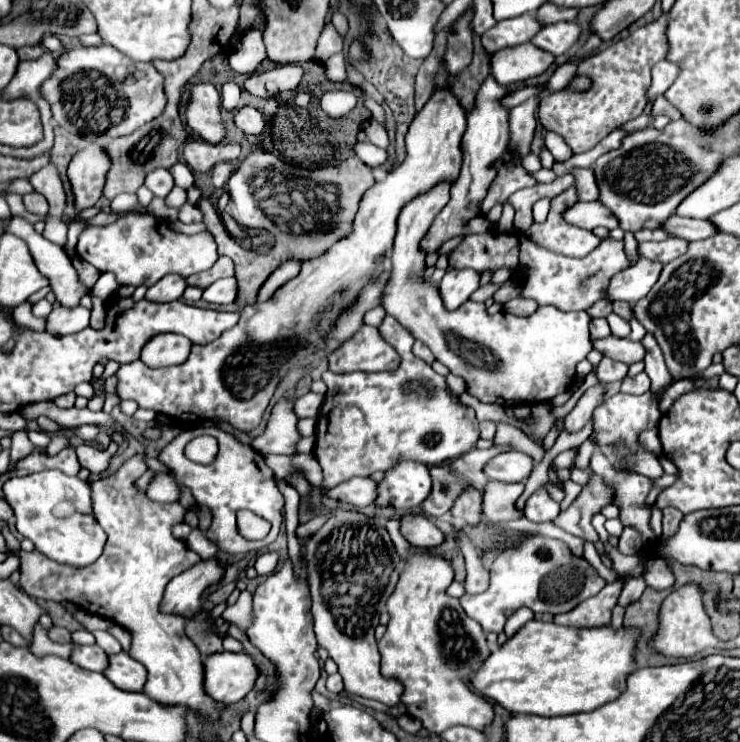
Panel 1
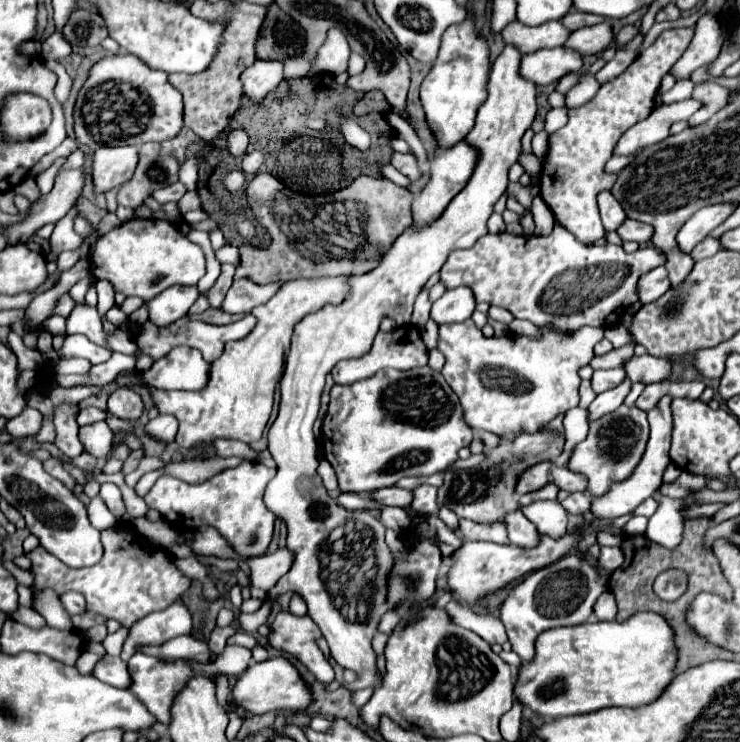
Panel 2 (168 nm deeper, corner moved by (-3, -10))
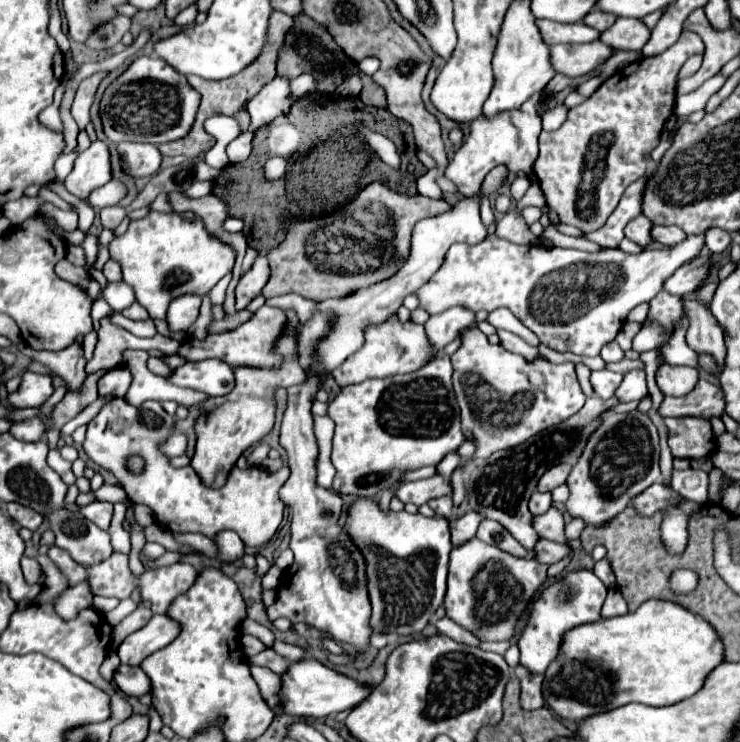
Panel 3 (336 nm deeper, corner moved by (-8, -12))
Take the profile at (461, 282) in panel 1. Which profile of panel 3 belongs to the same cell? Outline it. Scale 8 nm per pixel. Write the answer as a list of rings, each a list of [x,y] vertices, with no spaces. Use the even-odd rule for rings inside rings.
[[[454,306],[436,316],[430,316],[430,320],[426,322],[426,334],[434,348],[442,352],[442,348],[460,334],[460,330],[470,328],[474,324],[476,324],[474,312],[470,312],[464,306]]]

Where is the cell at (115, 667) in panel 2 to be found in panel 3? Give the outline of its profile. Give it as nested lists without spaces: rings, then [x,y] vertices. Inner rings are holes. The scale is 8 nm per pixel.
[[[128,664],[118,666],[118,670],[114,672],[114,682],[128,696],[136,696],[138,698],[138,696],[150,692],[150,680],[142,672],[140,666],[136,666],[136,668],[128,666]]]

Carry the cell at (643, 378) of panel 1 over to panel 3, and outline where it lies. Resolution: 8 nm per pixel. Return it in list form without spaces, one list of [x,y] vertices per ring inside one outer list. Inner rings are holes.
[[[702,378],[698,380],[698,384],[694,386],[692,392],[688,392],[686,396],[674,398],[674,396],[664,396],[662,404],[658,406],[658,414],[662,418],[666,416],[720,416],[724,410],[724,394],[718,386],[706,382],[706,386],[702,388]]]

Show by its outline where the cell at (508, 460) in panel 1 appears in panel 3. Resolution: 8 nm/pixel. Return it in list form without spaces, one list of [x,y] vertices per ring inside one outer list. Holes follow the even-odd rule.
[[[556,464],[550,470],[546,470],[538,482],[538,492],[552,492],[556,486],[564,484],[570,472],[570,464]]]

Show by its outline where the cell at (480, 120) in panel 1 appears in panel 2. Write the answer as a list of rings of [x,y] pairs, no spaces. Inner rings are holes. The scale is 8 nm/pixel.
[[[505,44],[493,62],[489,96],[477,110],[475,126],[467,134],[469,144],[479,150],[479,162],[467,186],[449,202],[439,218],[409,226],[387,254],[383,254],[377,268],[363,276],[351,276],[349,296],[339,306],[329,304],[307,314],[293,332],[291,352],[281,380],[279,414],[269,428],[269,452],[277,462],[277,476],[265,490],[265,506],[287,524],[287,548],[293,552],[293,566],[269,590],[269,600],[257,612],[241,614],[239,624],[241,630],[255,632],[267,622],[275,598],[285,592],[299,594],[309,608],[311,620],[325,636],[331,656],[343,668],[359,674],[357,682],[349,684],[351,690],[377,688],[381,684],[371,640],[381,616],[389,610],[385,598],[393,554],[385,544],[383,524],[367,512],[351,512],[339,506],[317,474],[319,460],[313,422],[317,420],[325,376],[339,360],[359,358],[369,352],[383,316],[391,316],[399,326],[409,326],[413,302],[429,276],[441,270],[453,250],[471,248],[477,238],[487,234],[487,220],[493,214],[495,202],[507,190],[507,172],[517,162],[521,136],[531,126],[537,110],[537,84],[521,76],[521,56],[517,46]]]

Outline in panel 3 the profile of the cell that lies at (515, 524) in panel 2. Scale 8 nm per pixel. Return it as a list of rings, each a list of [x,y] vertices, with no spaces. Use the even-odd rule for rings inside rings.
[[[540,538],[534,546],[534,558],[542,564],[554,564],[558,562],[560,558],[564,558],[568,554],[568,548],[556,544],[556,542],[550,542],[550,540],[544,540]]]

